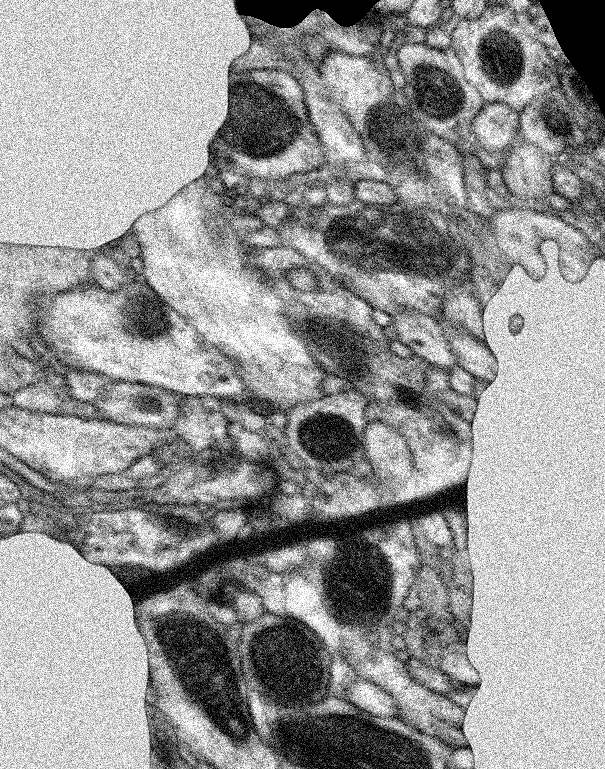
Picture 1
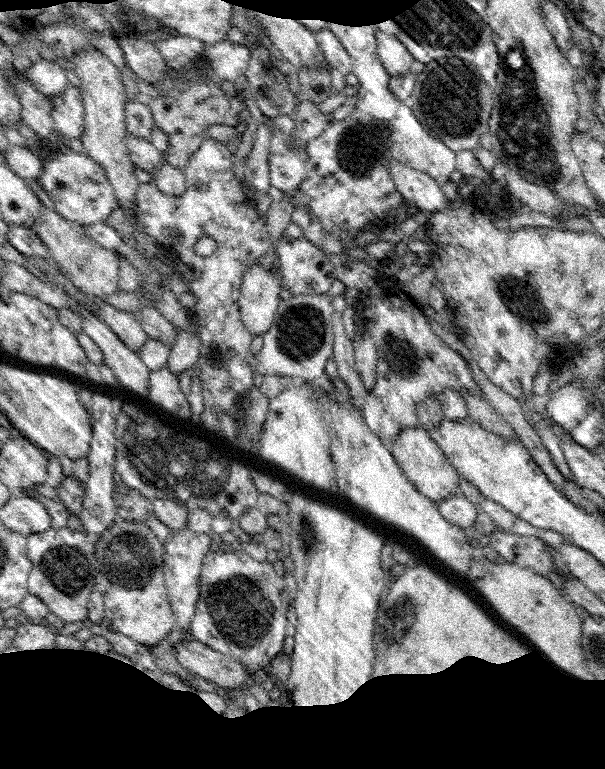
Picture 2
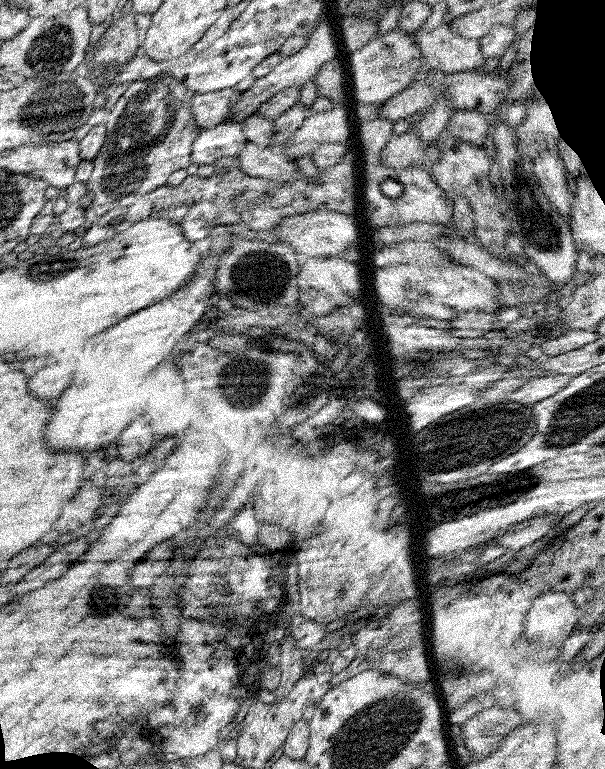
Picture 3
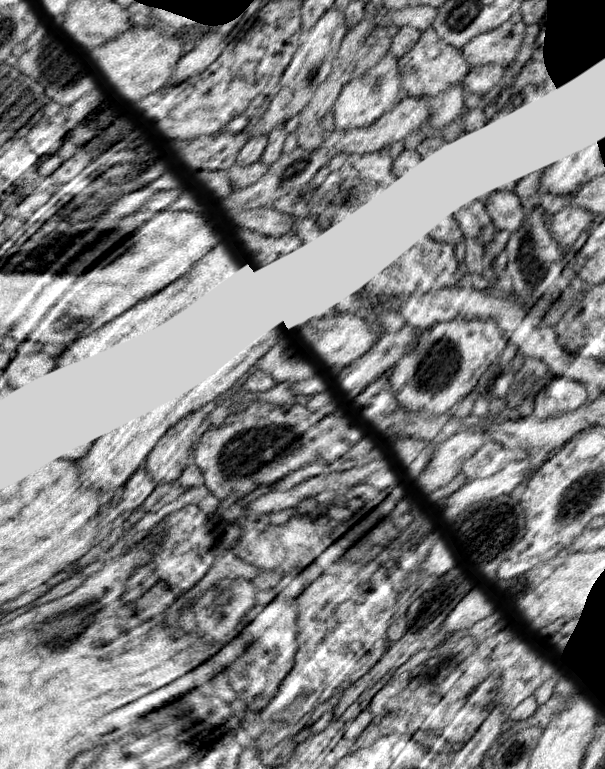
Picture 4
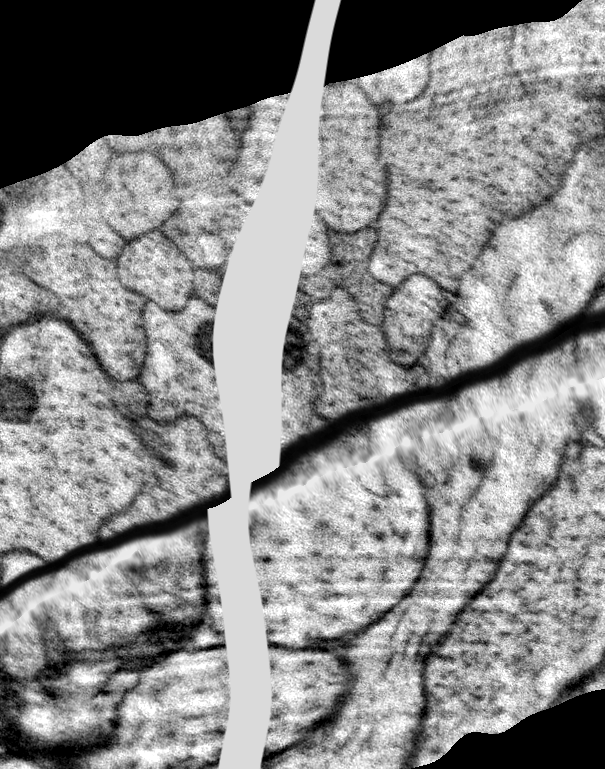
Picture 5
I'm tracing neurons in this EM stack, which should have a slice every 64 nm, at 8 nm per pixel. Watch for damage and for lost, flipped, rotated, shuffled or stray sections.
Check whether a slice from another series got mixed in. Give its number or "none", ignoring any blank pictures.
5

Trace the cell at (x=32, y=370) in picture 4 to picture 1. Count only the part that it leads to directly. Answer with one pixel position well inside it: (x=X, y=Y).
(x=103, y=272)

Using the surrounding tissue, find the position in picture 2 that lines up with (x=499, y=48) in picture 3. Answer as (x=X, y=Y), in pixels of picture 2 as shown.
(x=62, y=78)

